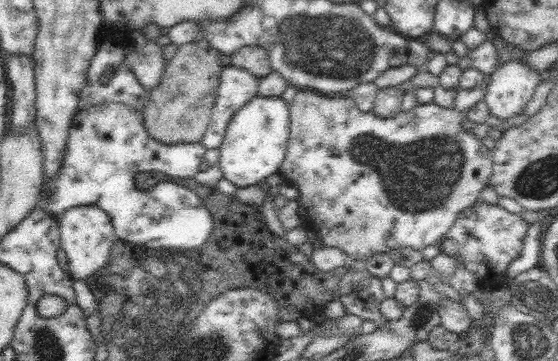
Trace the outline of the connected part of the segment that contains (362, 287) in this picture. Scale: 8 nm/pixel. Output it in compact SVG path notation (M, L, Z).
M349 265L347 269L339 281L339 299L346 314L358 316L363 321L372 321L377 329L382 329L388 320L382 317L379 309L381 301L386 297L381 279L366 269L354 272Z

